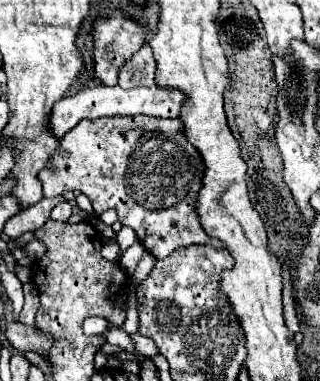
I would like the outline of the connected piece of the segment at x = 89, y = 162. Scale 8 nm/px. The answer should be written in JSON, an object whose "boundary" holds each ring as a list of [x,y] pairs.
{"boundary":[[[102,117],[96,121],[80,121],[60,139],[60,153],[52,157],[52,167],[40,171],[44,197],[58,197],[64,191],[84,193],[94,211],[100,215],[106,209],[116,209],[118,221],[136,231],[138,239],[156,259],[168,257],[176,247],[206,243],[224,249],[222,241],[208,237],[200,225],[194,209],[204,177],[204,159],[200,151],[184,137],[184,123],[180,119],[162,117]]]}

